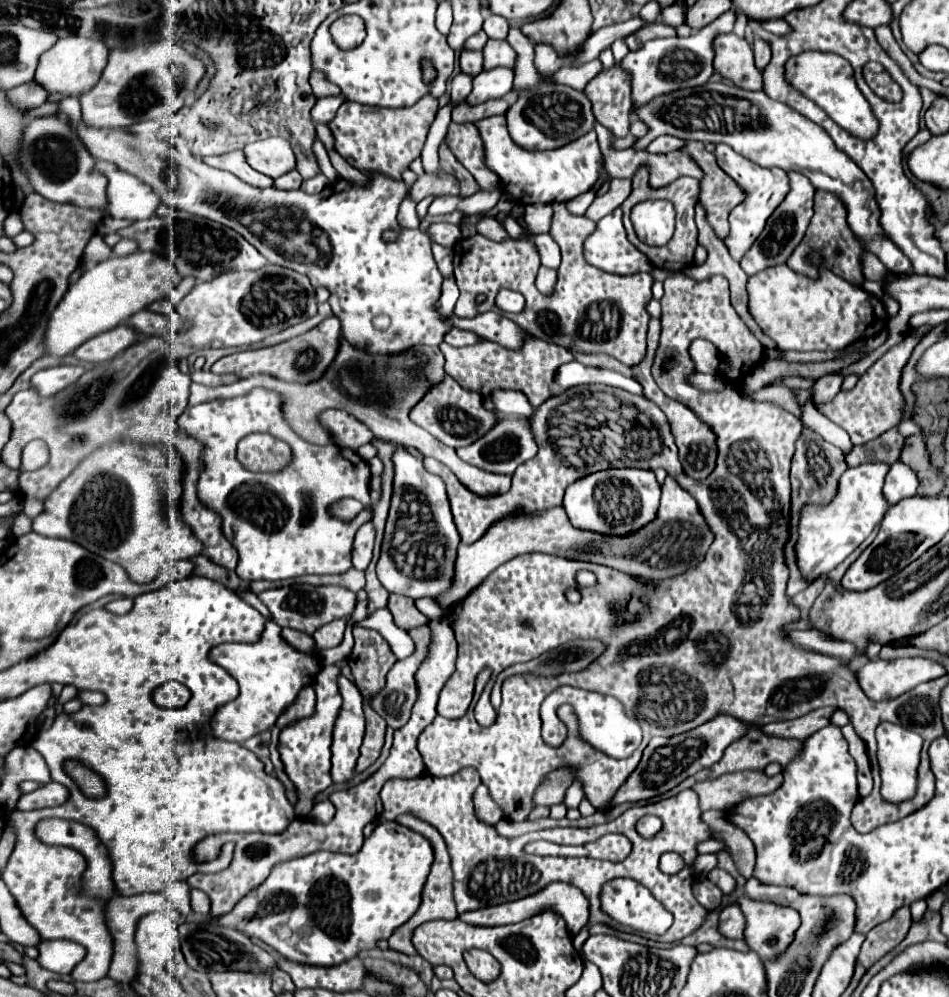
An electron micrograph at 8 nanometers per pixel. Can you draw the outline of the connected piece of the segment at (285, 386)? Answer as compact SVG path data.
M341 337L341 349L337 351L337 357L333 359L333 365L325 371L325 377L321 381L313 381L309 385L297 385L289 381L281 381L277 377L269 377L263 373L257 373L253 377L241 379L233 385L221 385L221 387L207 387L207 385L191 385L191 397L189 405L199 405L215 399L229 399L229 397L239 397L247 395L253 387L265 387L279 391L283 397L283 407L289 425L301 435L305 441L313 445L329 445L331 437L329 431L323 429L319 423L319 415L325 409L343 409L361 419L373 433L375 437L387 439L401 443L405 447L415 447L419 449L425 457L433 457L441 463L445 463L457 479L471 489L477 495L499 495L507 493L511 487L511 477L509 475L493 475L489 471L481 471L465 461L461 461L455 453L455 449L443 445L435 437L431 437L425 429L417 427L409 419L411 407L427 393L429 387L437 385L437 381L445 379L445 369L443 369L443 355L439 349L427 349L427 347L415 347L407 349L405 353L395 353L395 355L373 355L367 353L349 341Z

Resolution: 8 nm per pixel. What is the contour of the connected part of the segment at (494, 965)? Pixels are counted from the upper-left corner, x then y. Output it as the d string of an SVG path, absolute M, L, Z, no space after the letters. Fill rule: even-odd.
M467 951L465 961L471 973L481 981L493 981L499 975L499 963L487 951Z

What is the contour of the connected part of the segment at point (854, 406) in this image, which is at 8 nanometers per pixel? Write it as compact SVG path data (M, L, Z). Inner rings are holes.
M923 325L923 329L909 329L905 341L897 343L895 347L891 347L885 355L881 355L859 379L859 383L849 389L849 391L839 391L837 397L825 405L817 405L817 409L827 417L831 419L833 423L837 423L839 427L843 427L853 445L865 445L867 441L873 441L877 439L881 433L889 431L891 427L899 425L901 417L903 417L903 407L905 407L905 401L903 401L903 393L899 389L899 383L901 383L901 373L903 373L903 367L905 363L909 361L915 345L921 341L923 335L927 335L933 327L929 325Z

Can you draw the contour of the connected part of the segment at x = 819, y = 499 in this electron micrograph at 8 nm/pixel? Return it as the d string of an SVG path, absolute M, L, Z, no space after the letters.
M803 427L801 437L795 443L795 455L791 461L791 485L793 485L793 499L791 499L791 541L787 543L787 547L791 547L793 557L795 557L795 543L797 543L797 521L799 521L799 513L805 505L823 505L829 503L835 493L837 493L837 485L839 485L839 477L841 473L845 473L847 465L845 465L845 455L841 453L839 447L827 443L823 437L819 437L815 431L811 431L809 427Z

